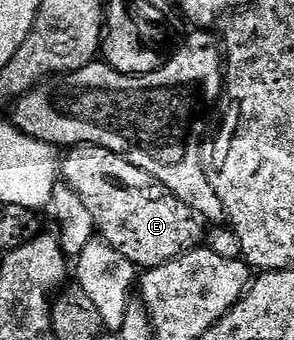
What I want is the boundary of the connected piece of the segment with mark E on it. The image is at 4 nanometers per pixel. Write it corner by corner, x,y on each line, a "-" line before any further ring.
89,145
69,148
60,163
60,179
70,186
76,193
76,197
80,197
80,201
84,203
84,209
92,213
94,230
101,240
112,249
118,250
138,269
164,265
184,253
193,251
203,242
204,223
199,216
195,215
192,208
184,205
163,183
156,181
156,177
144,173
144,169
136,169
136,165
124,161
124,157
108,149

